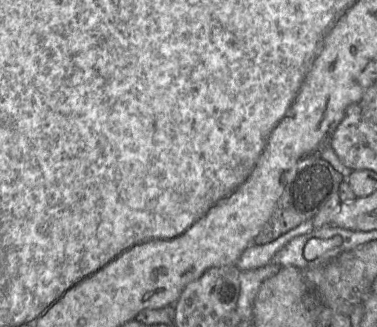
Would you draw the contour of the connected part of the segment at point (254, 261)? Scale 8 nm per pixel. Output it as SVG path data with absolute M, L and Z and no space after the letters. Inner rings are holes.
M307 220L273 242L264 245L251 244L243 251L236 262L236 266L240 270L250 270L270 265L276 253L278 253L291 239L299 235L308 234L312 232L313 229L313 220Z

